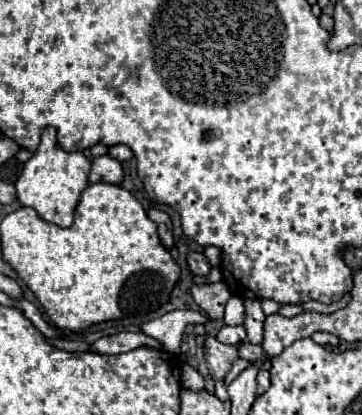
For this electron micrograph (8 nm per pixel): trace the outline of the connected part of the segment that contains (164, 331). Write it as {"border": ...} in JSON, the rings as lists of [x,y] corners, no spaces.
{"border":[[[171,311],[163,317],[157,317],[153,321],[147,321],[141,325],[143,333],[157,339],[165,351],[179,349],[181,335],[187,323],[207,323],[209,317],[201,311]]]}

